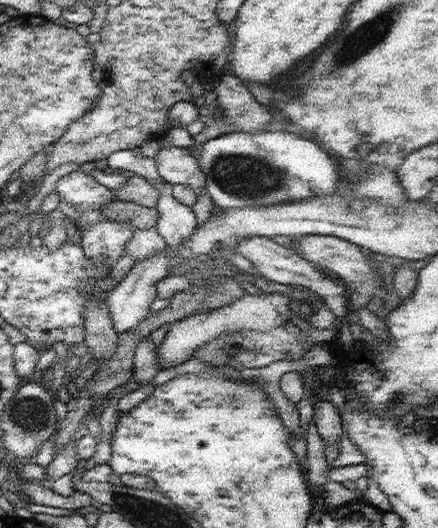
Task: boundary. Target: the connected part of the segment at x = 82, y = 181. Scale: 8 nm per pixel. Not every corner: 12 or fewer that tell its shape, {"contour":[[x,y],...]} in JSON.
{"contour":[[78,170],[56,185],[74,205],[78,231],[103,221],[101,207],[118,200],[114,191]]}

